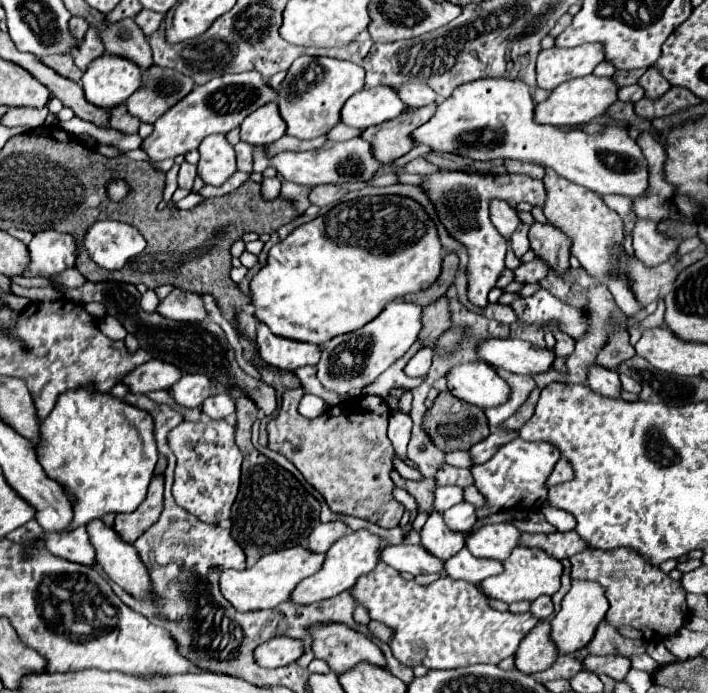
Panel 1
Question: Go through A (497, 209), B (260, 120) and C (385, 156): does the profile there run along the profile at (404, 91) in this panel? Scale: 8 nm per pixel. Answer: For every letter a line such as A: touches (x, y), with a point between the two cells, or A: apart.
A: apart
B: apart
C: touches (421, 106)

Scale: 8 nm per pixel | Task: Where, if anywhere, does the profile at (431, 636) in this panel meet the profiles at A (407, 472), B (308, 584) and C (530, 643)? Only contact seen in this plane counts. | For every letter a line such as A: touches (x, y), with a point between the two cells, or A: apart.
A: apart
B: touches (362, 574)
C: touches (523, 638)

